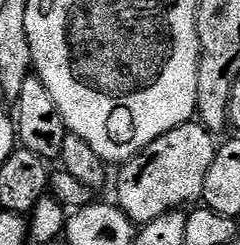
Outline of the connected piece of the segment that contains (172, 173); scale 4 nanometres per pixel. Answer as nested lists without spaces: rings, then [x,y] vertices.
[[[196,120],[158,136],[158,140],[139,150],[119,167],[120,175],[114,178],[115,205],[137,227],[142,227],[166,212],[199,203],[204,196],[206,172],[210,172],[210,164],[214,164],[218,149],[218,142],[212,138],[215,138],[213,131]]]

